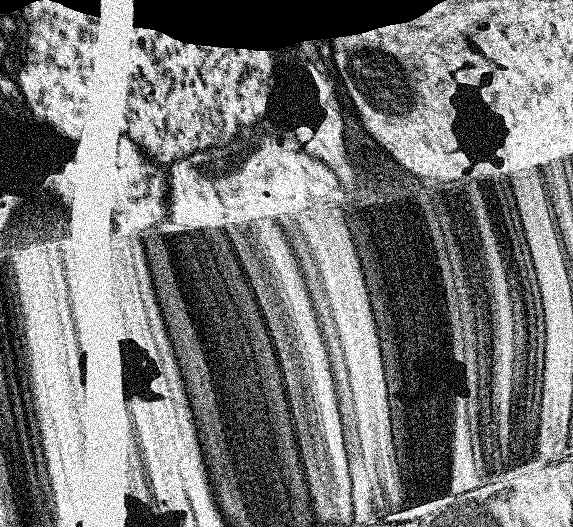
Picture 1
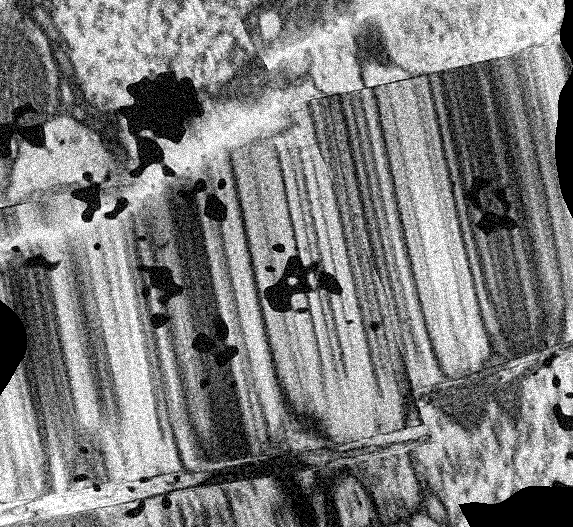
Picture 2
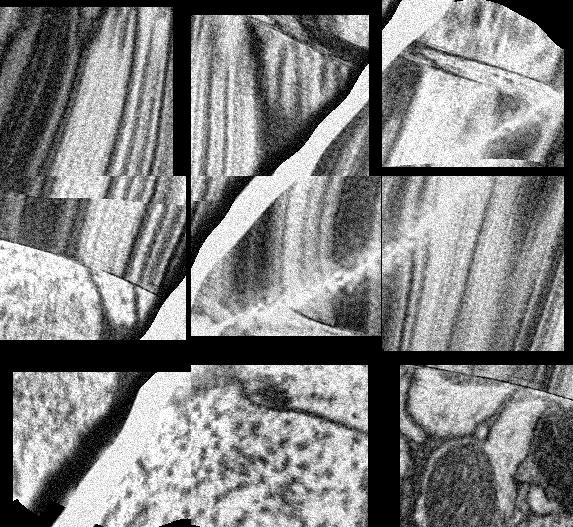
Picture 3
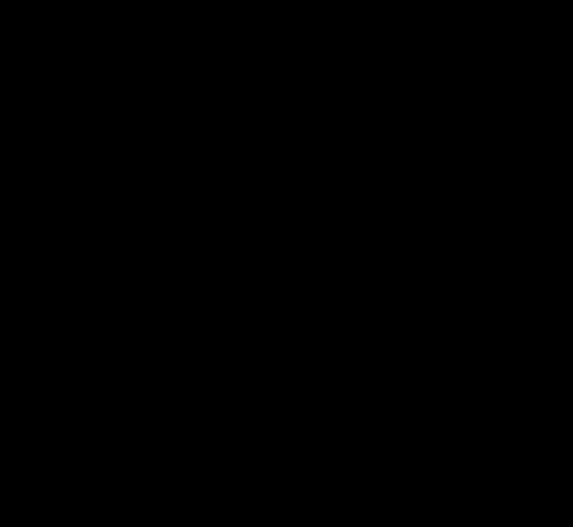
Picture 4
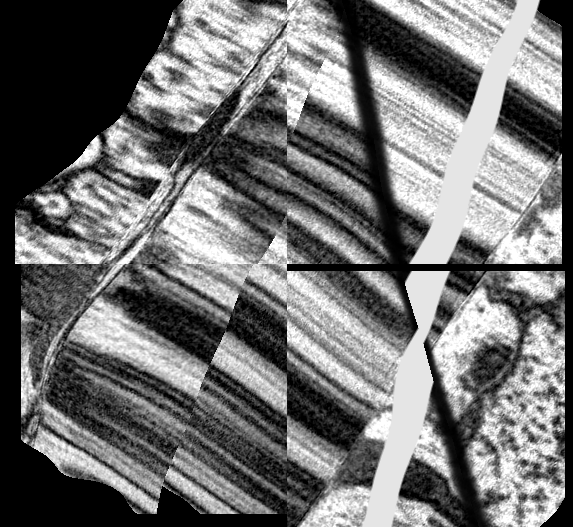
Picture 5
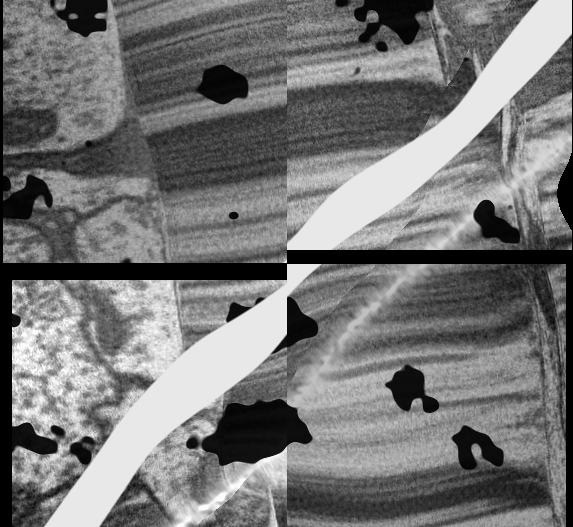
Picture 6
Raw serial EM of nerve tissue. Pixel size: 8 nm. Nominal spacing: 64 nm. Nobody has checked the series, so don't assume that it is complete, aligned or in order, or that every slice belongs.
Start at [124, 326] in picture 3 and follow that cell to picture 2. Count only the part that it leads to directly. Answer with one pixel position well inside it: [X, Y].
[375, 73]

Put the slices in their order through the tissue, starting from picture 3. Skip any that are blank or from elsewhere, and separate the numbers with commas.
3, 2, 5, 6, 1

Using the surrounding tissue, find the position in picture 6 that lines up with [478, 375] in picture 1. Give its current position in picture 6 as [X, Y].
[319, 51]

